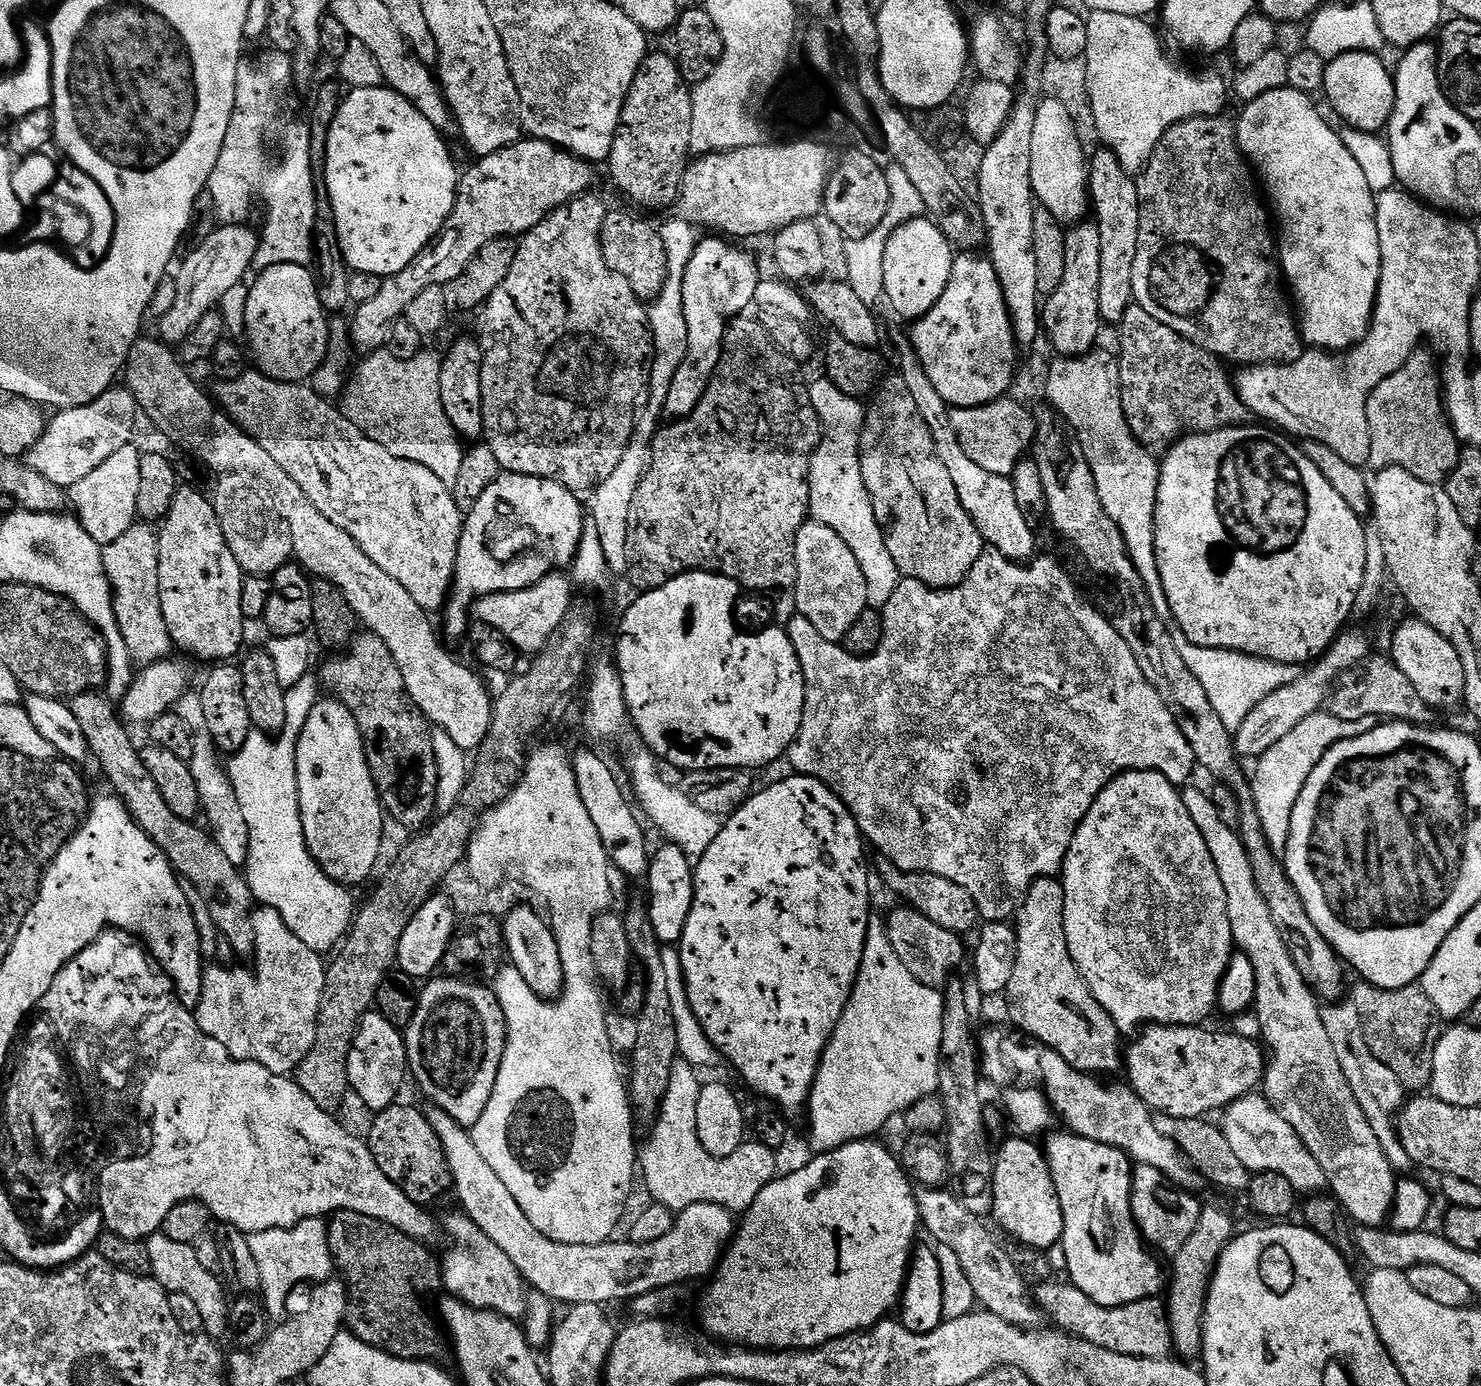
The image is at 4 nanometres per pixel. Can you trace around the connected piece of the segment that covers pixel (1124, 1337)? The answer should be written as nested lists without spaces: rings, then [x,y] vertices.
[[[1045,1282],[1035,1285],[1034,1299],[1045,1313],[1052,1315],[1051,1323],[1078,1340],[1085,1340],[1114,1354],[1142,1356],[1144,1358],[1169,1359],[1173,1355],[1172,1327],[1168,1321],[1168,1309],[1160,1298],[1130,1302],[1126,1306],[1107,1308],[1098,1306],[1094,1298],[1086,1298],[1070,1282],[1056,1284]]]

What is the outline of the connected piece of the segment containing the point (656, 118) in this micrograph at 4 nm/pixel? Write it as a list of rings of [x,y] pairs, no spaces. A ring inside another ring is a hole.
[[[653,51],[644,57],[620,115],[614,146],[606,164],[616,188],[640,208],[671,209],[682,195],[684,172],[693,155],[690,146],[692,88],[682,78],[675,59]]]

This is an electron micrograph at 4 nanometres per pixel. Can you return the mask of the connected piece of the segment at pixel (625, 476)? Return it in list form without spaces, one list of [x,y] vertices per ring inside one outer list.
[[[679,218],[671,219],[666,221],[665,224],[661,223],[659,225],[660,237],[666,246],[668,276],[658,299],[650,308],[654,359],[648,397],[642,411],[636,417],[636,428],[632,431],[630,442],[622,454],[622,462],[618,462],[614,474],[610,474],[610,478],[603,480],[591,493],[592,508],[590,504],[590,512],[596,518],[601,518],[600,516],[627,518],[630,514],[630,502],[634,502],[634,490],[638,490],[640,479],[647,472],[649,464],[652,463],[652,441],[662,420],[664,403],[670,390],[670,382],[674,382],[674,374],[678,370],[686,350],[688,331],[686,330],[686,318],[682,310],[682,298],[680,295],[682,294],[682,282],[685,278],[685,268],[689,265],[690,258],[693,257],[694,250],[699,244],[700,236],[695,225]]]

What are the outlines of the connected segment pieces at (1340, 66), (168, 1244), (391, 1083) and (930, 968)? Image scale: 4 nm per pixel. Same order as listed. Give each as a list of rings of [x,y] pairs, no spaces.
[[[1344,52],[1328,61],[1326,82],[1322,89],[1322,96],[1332,103],[1332,108],[1345,121],[1349,128],[1356,128],[1359,132],[1383,133],[1388,127],[1388,119],[1392,116],[1396,101],[1396,81],[1391,67],[1380,61],[1381,57],[1374,52]]]
[[[163,1234],[149,1236],[146,1241],[150,1262],[152,1263],[151,1275],[160,1283],[168,1293],[178,1292],[180,1294],[190,1294],[190,1298],[197,1304],[199,1312],[202,1314],[204,1332],[213,1338],[220,1338],[220,1335],[229,1331],[228,1318],[230,1309],[230,1297],[228,1298],[225,1285],[217,1273],[206,1270],[202,1262],[198,1262],[198,1254],[191,1244],[174,1242],[171,1238],[166,1238]]]
[[[370,1010],[360,1020],[360,1025],[356,1031],[356,1037],[350,1050],[348,1059],[348,1086],[349,1089],[357,1096],[366,1107],[369,1113],[375,1114],[386,1110],[391,1104],[397,1103],[400,1087],[404,1084],[404,1076],[409,1075],[408,1067],[408,1048],[404,1045],[405,1033],[401,1029],[395,1028],[379,1010]]]
[[[899,907],[886,916],[888,937],[890,946],[894,946],[894,954],[902,958],[902,966],[906,966],[906,970],[910,970],[910,974],[914,974],[918,982],[937,990],[943,989],[953,979],[952,968],[958,967],[963,960],[965,963],[966,952],[964,956],[964,944],[960,941],[963,939],[957,933],[942,930],[942,926],[930,922],[930,918],[926,918],[926,914],[918,909]]]

